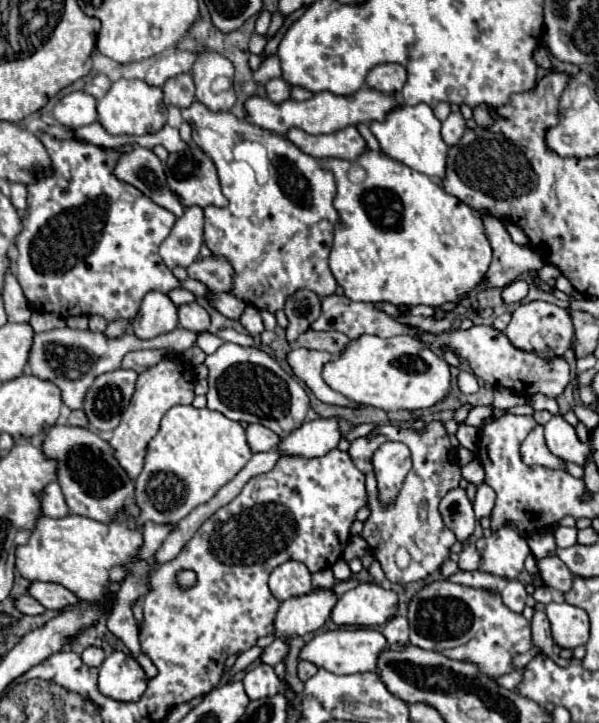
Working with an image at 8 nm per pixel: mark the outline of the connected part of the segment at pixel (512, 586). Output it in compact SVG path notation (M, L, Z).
M517 579L513 581L507 581L505 589L501 591L501 597L503 597L503 603L515 611L515 613L521 613L523 607L525 607L525 599L527 599L527 591L525 591L525 585L519 583Z

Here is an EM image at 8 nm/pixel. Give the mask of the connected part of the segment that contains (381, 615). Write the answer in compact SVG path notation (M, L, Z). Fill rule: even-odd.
M359 583L337 599L331 619L337 625L375 627L387 623L397 613L397 595L377 583Z

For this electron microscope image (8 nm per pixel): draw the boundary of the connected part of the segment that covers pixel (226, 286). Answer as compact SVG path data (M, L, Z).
M201 257L189 265L189 277L203 281L215 293L233 291L233 267L225 257Z

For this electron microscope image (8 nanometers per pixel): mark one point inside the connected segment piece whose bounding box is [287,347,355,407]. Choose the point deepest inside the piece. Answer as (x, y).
(306, 364)

